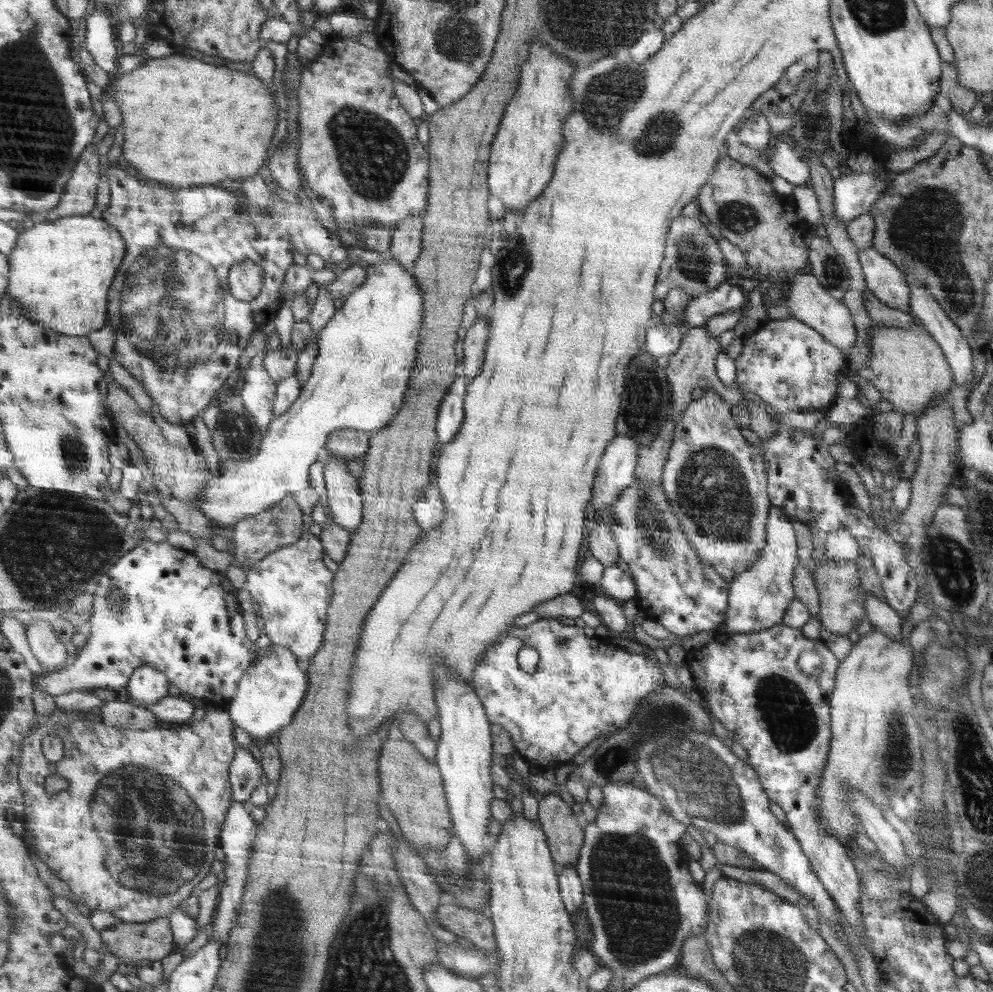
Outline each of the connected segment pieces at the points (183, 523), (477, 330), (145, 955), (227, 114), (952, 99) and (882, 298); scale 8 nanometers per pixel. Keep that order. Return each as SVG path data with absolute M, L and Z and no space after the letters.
M169 496L169 500L163 500L161 506L177 518L179 528L183 528L187 532L193 532L195 536L203 538L203 542L195 548L195 554L201 558L201 564L205 568L211 568L211 570L217 570L217 572L225 574L231 566L235 566L235 560L237 560L235 554L221 552L209 542L211 528L215 528L215 526L211 524L209 516L201 508L197 508L191 502L183 502L179 498L173 498L173 496Z
M477 314L473 326L463 332L463 342L465 342L465 364L461 372L469 378L477 378L481 374L483 364L487 362L487 346L491 340L491 330L493 330L493 314Z
M157 918L145 924L119 922L101 932L105 946L131 968L141 960L163 960L171 950L173 930L169 930L169 918Z
M175 52L167 58L147 60L133 72L121 72L119 76L111 78L111 82L113 84L107 92L119 102L119 110L125 118L125 158L141 174L149 176L151 184L177 190L219 184L225 186L231 180L255 176L263 166L269 144L275 136L279 108L275 108L269 88L259 76L253 76L253 72L233 72L227 66L223 68L201 62L199 56L185 58Z
M941 64L941 82L939 82L939 88L941 88L941 96L949 100L949 106L951 106L951 112L955 114L965 114L971 110L971 106L977 104L977 94L969 88L961 88L957 84L957 72L951 64Z
M865 248L859 252L861 270L865 274L867 292L871 292L879 302L889 308L909 312L909 286L901 270L875 248Z

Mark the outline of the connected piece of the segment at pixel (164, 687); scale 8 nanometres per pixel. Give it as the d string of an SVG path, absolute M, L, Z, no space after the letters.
M143 666L131 676L127 692L135 702L139 702L139 706L157 706L169 696L169 686L171 680L165 672L155 666Z

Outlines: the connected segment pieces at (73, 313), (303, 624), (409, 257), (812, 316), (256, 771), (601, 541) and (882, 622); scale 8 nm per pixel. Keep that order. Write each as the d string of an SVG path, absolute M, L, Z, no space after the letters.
M67 216L57 222L43 222L33 226L31 230L25 230L19 238L17 248L9 256L11 260L11 284L9 294L13 294L27 314L31 318L47 328L53 328L61 334L69 336L91 336L97 330L105 328L111 318L111 290L115 286L115 278L119 276L119 270L129 256L127 240L123 238L123 232L109 224L103 218L93 216Z
M305 532L299 542L269 554L255 568L247 570L245 588L247 588L247 592L251 592L253 600L261 608L261 616L265 620L265 632L263 634L275 646L283 646L285 650L291 650L295 654L295 658L305 666L311 662L311 658L315 658L319 654L319 650L325 644L325 634L327 634L327 624L329 624L327 618L329 618L329 610L331 610L331 604L333 604L333 598L335 598L337 572L331 572L327 568L327 564L323 562L325 554L327 554L327 550L323 546L323 540L319 536L311 536L311 534Z
M423 216L407 218L405 222L397 224L393 230L393 248L389 250L389 256L399 260L401 266L413 272L413 266L423 254L423 234L425 234Z
M803 268L793 280L791 286L787 286L787 296L783 298L783 304L791 310L791 318L811 326L813 330L817 330L821 334L821 338L829 344L835 346L835 350L839 352L847 352L849 348L853 348L853 340L855 340L855 326L853 326L853 318L851 312L847 310L847 306L839 300L835 300L821 284L819 280L807 270Z
M239 748L235 762L231 766L231 788L233 788L233 802L247 804L253 790L261 784L263 764L251 756L249 748Z
M587 524L587 554L599 560L603 566L617 566L619 558L619 548L617 542L613 540L609 524Z
M867 594L863 606L865 606L865 614L867 614L869 622L873 624L873 628L877 630L877 634L885 636L891 642L903 644L903 632L901 632L903 620L899 618L899 614L889 604L885 604L877 598L871 598Z

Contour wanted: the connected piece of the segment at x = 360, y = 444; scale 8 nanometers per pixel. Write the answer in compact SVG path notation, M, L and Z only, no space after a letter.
M337 430L331 434L327 442L327 454L329 456L341 456L341 458L361 458L367 456L371 448L371 434L363 434L359 430Z

